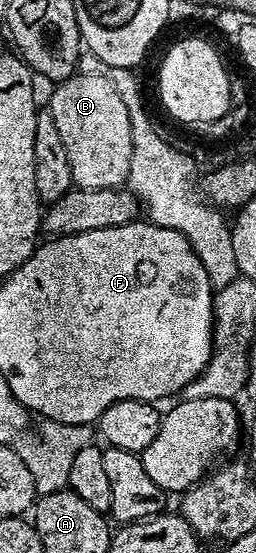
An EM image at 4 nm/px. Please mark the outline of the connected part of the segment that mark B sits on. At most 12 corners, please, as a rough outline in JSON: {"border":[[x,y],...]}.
{"border":[[77,71],[50,112],[82,189],[121,188],[132,124],[114,83]]}

